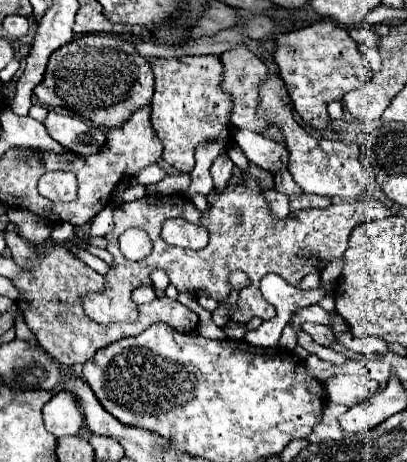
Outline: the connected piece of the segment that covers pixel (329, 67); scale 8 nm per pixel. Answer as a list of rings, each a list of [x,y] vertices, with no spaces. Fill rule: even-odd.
[[[318,21],[308,27],[278,35],[274,61],[280,67],[280,75],[294,109],[308,125],[316,129],[328,127],[330,117],[326,113],[326,105],[330,101],[340,101],[348,91],[360,89],[372,77],[356,41],[352,41],[346,29],[334,25],[332,21]]]

